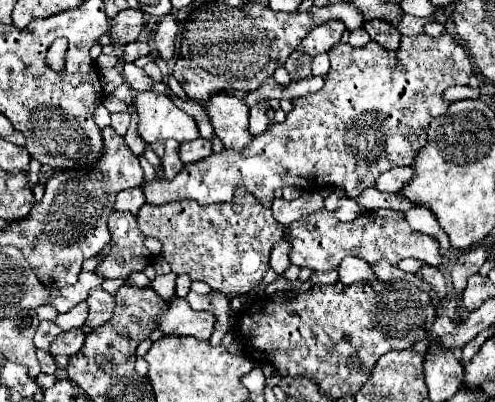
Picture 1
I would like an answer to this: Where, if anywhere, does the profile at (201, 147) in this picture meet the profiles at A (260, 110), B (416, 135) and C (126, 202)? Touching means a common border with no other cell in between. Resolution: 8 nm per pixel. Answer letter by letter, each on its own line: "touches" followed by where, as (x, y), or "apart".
A: apart
B: touches (199, 160)
C: apart

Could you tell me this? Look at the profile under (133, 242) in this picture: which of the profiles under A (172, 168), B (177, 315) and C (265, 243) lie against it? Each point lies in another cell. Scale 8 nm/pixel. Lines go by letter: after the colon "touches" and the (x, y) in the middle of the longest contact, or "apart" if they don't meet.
A: apart
B: apart
C: touches (140, 227)

